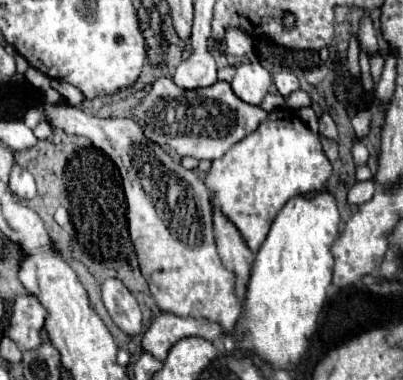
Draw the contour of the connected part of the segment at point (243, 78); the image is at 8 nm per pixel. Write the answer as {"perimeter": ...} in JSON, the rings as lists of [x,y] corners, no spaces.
{"perimeter":[[[243,63],[237,67],[237,75],[233,77],[231,87],[241,101],[261,105],[263,97],[269,93],[271,75],[259,63]]]}

